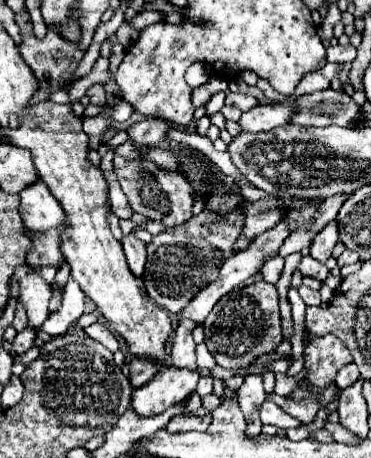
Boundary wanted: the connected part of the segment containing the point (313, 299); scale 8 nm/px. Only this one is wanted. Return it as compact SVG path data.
M301 286L301 288L299 288L299 294L301 294L301 298L303 298L303 302L305 302L307 306L319 306L319 304L321 304L319 292L315 292L315 290L307 288L307 286Z

